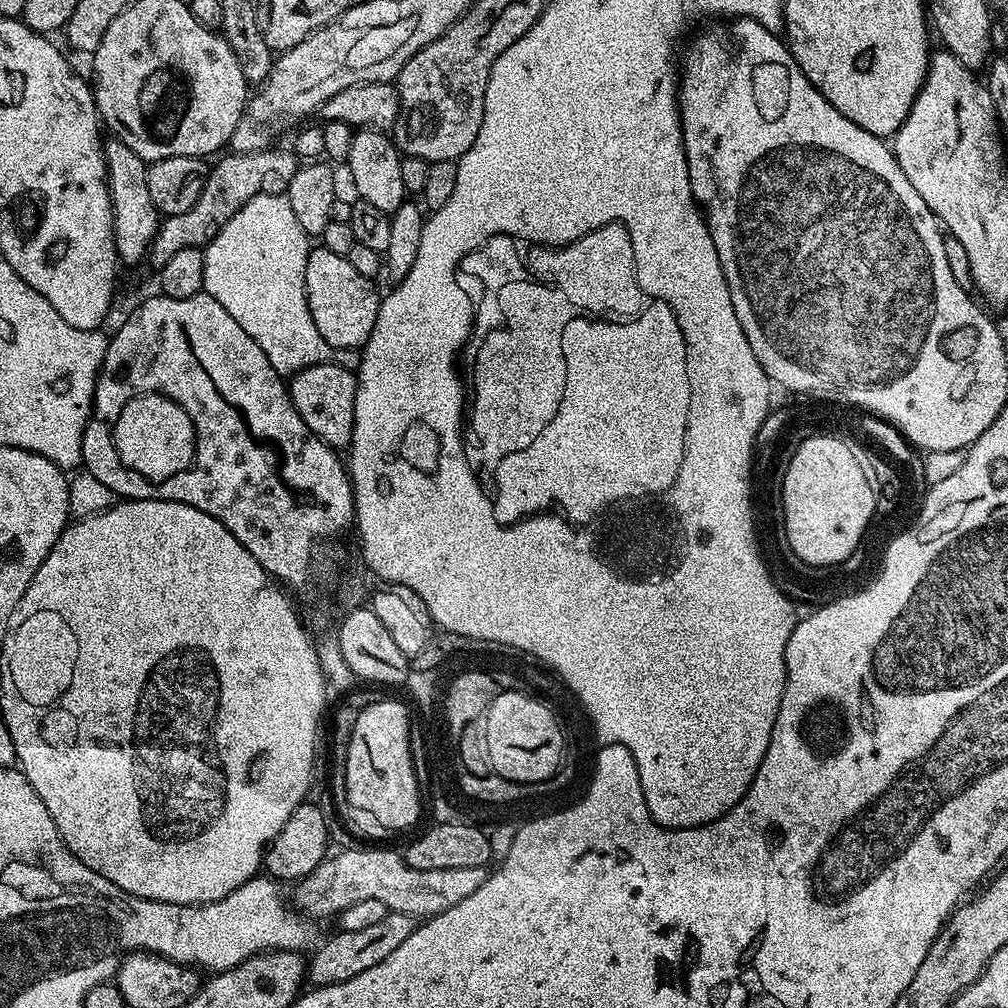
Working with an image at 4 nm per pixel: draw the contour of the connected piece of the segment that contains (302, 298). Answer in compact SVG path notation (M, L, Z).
M266 194L250 198L218 235L210 241L203 249L204 253L204 292L213 296L258 342L262 354L274 366L274 370L281 376L288 378L293 374L301 372L304 368L309 368L315 364L327 364L333 359L334 349L328 345L318 334L318 326L314 326L314 318L310 314L310 306L306 298L306 262L310 251L310 237L306 230L302 230L302 225L298 223L298 218L290 206L287 195Z

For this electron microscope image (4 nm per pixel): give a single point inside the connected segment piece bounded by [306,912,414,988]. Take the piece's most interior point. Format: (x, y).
(345, 955)

